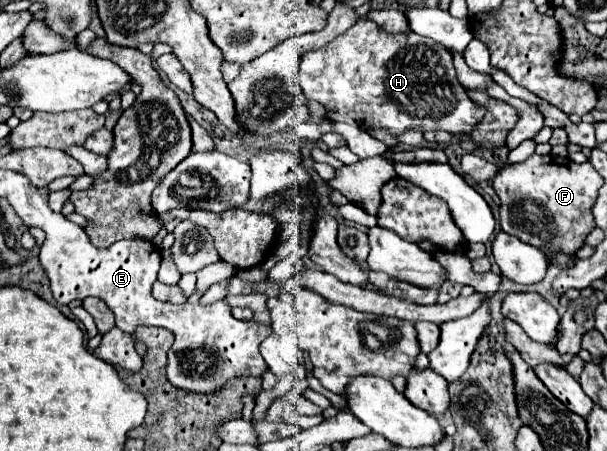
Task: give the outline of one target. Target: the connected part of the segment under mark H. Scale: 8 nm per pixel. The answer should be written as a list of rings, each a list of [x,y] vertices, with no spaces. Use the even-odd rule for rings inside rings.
[[[359,17],[357,23],[341,33],[341,37],[335,37],[333,43],[305,53],[305,57],[301,57],[301,71],[297,79],[305,97],[319,101],[331,121],[361,121],[363,129],[383,127],[391,135],[429,129],[447,131],[453,135],[469,133],[469,129],[473,129],[473,125],[477,125],[477,121],[481,121],[481,117],[485,115],[485,109],[481,109],[481,105],[475,105],[475,101],[471,101],[467,91],[457,81],[453,57],[447,49],[417,33],[385,33],[367,17]]]

